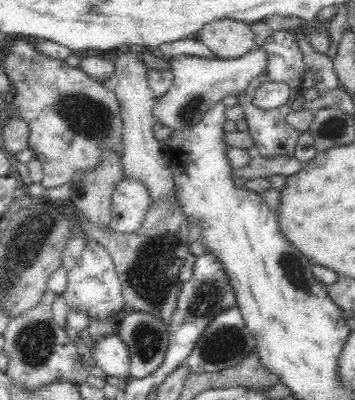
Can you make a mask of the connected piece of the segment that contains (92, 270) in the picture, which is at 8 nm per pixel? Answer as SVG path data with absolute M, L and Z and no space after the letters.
M87 239L76 265L67 272L67 285L61 293L69 309L75 309L90 318L107 320L116 324L123 318L125 307L121 281L108 250L93 239Z

